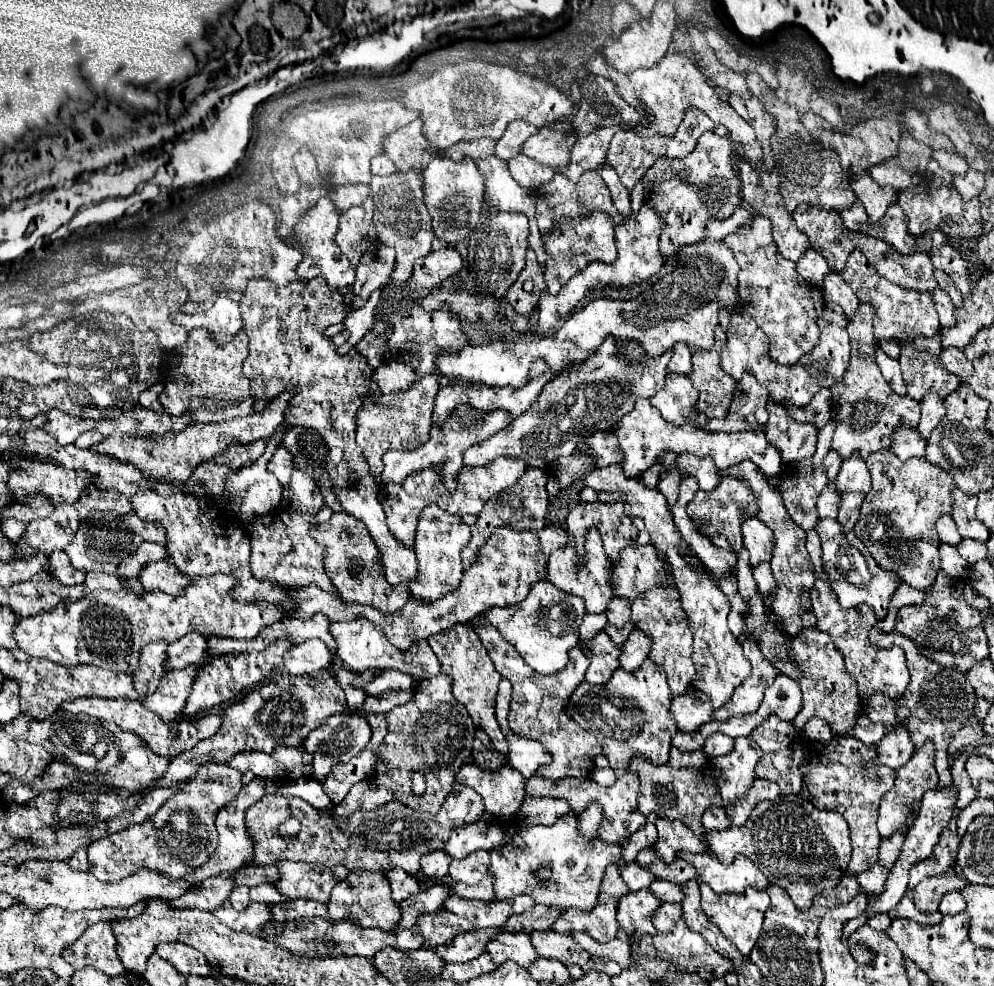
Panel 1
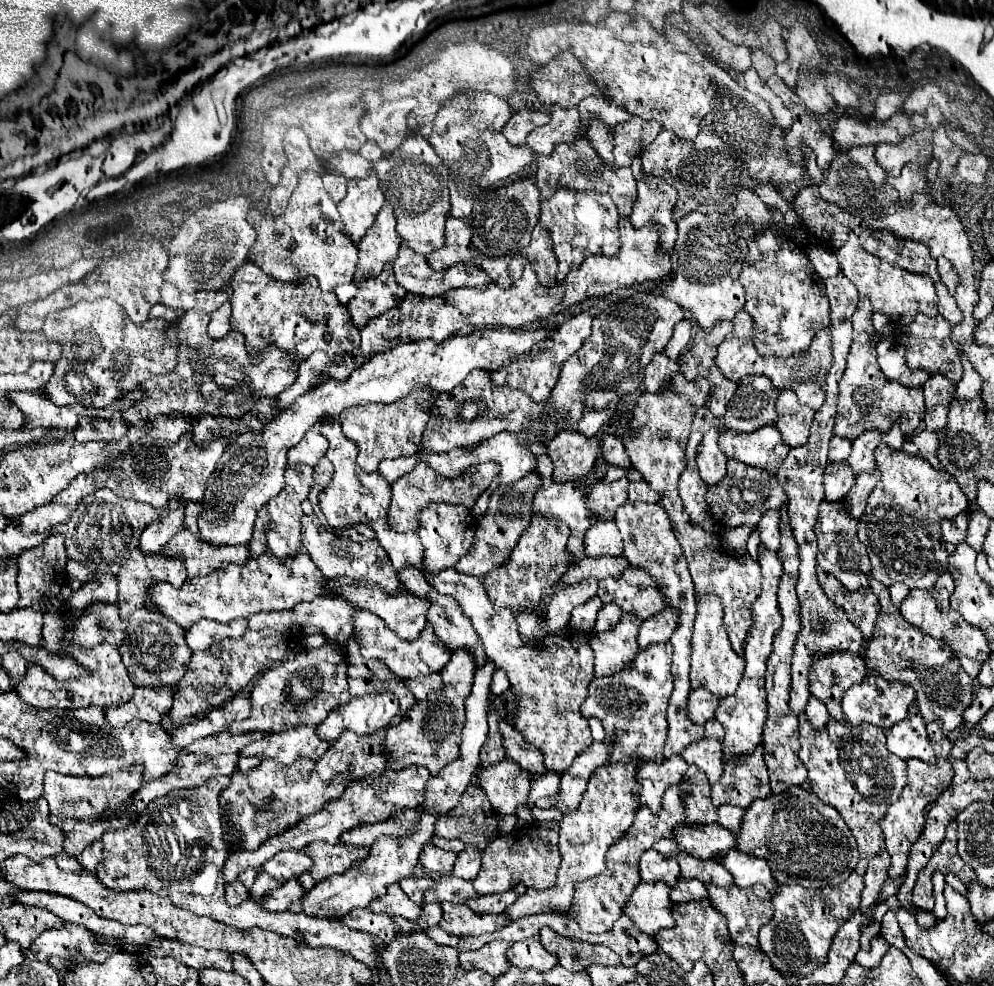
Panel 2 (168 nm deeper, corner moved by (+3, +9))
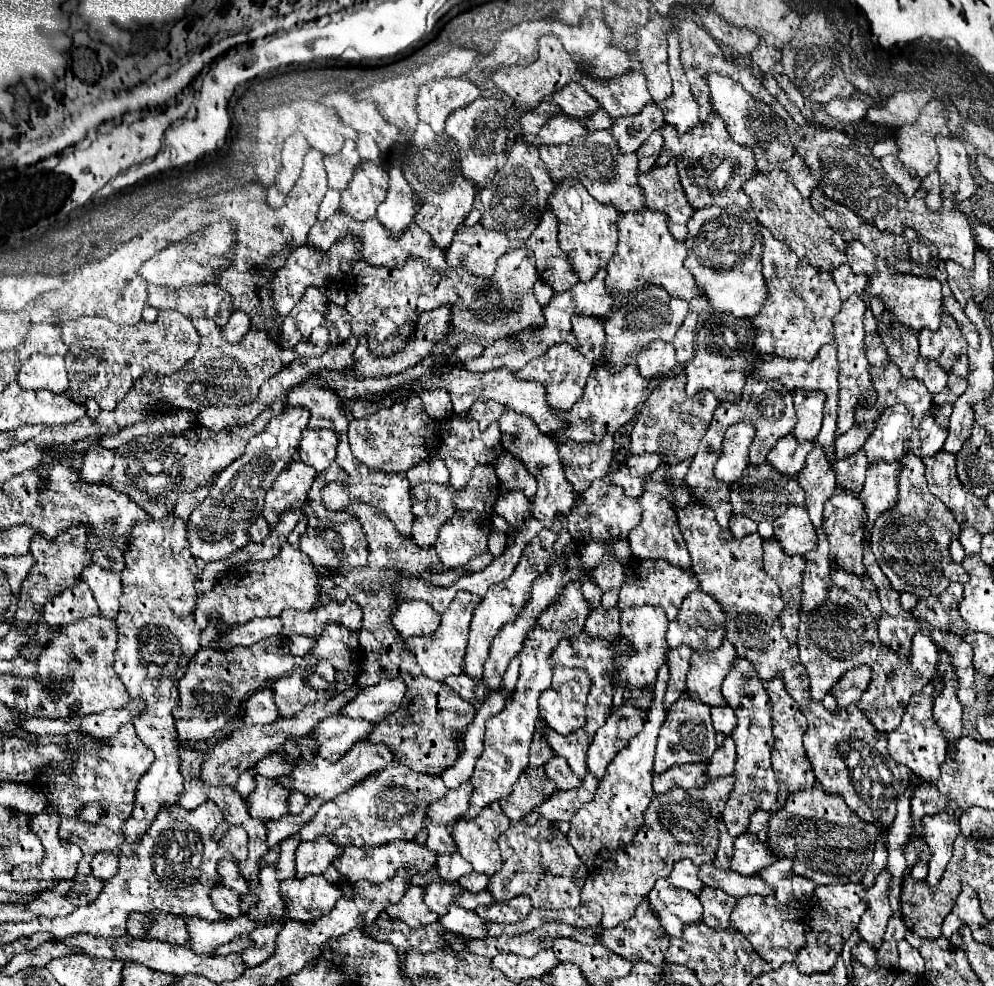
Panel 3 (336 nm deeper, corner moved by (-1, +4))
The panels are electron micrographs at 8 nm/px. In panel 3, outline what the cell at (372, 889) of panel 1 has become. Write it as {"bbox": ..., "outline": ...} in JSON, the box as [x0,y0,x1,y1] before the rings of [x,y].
{"bbox":[386,885,438,929],"outline":[[[410,885],[406,895],[397,904],[388,906],[386,912],[391,918],[404,921],[412,929],[438,921],[438,915],[426,909],[422,901],[422,887],[416,885]]]}

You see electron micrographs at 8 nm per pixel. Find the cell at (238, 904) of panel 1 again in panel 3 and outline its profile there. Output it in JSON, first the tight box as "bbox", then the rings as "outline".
{"bbox":[212,885,242,917],"outline":[[[224,885],[214,889],[214,893],[212,893],[214,907],[226,917],[238,917],[242,913],[240,911],[240,899],[242,899],[242,895],[238,895],[234,889],[224,887]]]}

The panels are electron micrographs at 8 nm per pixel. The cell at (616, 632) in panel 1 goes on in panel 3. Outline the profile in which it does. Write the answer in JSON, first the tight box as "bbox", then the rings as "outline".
{"bbox":[584,607,620,641],"outline":[[[598,607],[588,615],[584,631],[590,633],[590,637],[602,637],[602,639],[614,641],[614,637],[618,637],[618,629],[620,629],[618,617],[620,617],[620,611],[616,607],[610,607],[610,609]]]}

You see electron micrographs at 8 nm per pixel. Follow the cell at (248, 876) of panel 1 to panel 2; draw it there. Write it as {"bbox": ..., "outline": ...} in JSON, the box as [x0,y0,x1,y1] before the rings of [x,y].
{"bbox":[264,850,314,880],"outline":[[[288,850],[270,858],[264,864],[264,870],[278,880],[290,880],[308,872],[310,864],[314,864],[314,860],[310,860],[310,856],[306,856],[302,850]]]}

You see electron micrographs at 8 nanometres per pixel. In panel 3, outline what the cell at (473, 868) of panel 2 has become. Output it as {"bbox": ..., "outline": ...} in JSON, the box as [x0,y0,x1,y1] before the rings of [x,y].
{"bbox":[458,871,488,893],"outline":[[[472,871],[472,873],[464,875],[458,883],[460,883],[460,885],[462,885],[462,889],[466,889],[466,891],[480,893],[480,891],[484,891],[484,889],[486,889],[488,877],[486,877],[484,873],[476,873],[476,871]]]}

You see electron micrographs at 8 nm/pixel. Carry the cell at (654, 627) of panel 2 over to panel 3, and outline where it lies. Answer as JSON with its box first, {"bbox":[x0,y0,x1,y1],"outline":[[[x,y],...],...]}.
{"bbox":[666,593,724,649],"outline":[[[690,593],[682,607],[680,615],[668,625],[666,641],[670,649],[678,645],[688,645],[692,649],[716,649],[724,639],[724,617],[716,601],[702,593]]]}

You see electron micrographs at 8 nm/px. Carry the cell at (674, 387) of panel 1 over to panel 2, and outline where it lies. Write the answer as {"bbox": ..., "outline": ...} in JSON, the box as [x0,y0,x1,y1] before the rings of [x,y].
{"bbox":[642,352,678,392],"outline":[[[658,352],[658,356],[654,356],[654,360],[646,366],[642,382],[648,392],[658,392],[662,390],[662,382],[668,380],[676,370],[678,370],[678,364],[670,360],[664,352]]]}

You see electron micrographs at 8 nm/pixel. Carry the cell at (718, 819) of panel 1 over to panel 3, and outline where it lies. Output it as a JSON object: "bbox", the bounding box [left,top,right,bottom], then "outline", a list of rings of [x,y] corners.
{"bbox":[748,811,770,841],"outline":[[[756,811],[754,815],[750,815],[748,831],[752,835],[756,835],[760,841],[766,841],[766,825],[768,825],[768,819],[770,819],[770,813],[766,813],[766,811]]]}

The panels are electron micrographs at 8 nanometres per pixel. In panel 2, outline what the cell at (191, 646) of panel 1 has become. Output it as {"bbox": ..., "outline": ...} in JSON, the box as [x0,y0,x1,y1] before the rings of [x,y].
{"bbox":[186,620,248,650],"outline":[[[200,620],[188,630],[186,642],[188,642],[188,646],[192,650],[210,648],[210,644],[216,642],[216,640],[238,636],[238,628],[240,628],[240,636],[242,636],[246,632],[246,624],[248,624],[248,620],[238,620],[238,622],[230,622],[230,624],[220,624],[220,622],[212,622],[212,620]]]}

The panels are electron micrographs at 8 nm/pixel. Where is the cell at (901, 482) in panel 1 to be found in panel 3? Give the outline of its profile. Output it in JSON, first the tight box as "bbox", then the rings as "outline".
{"bbox":[870,455,968,599],"outline":[[[904,455],[898,473],[898,503],[894,509],[882,513],[870,527],[870,549],[892,589],[898,593],[908,591],[918,599],[940,595],[954,581],[968,581],[962,565],[954,563],[950,557],[950,543],[962,527],[950,509],[930,493],[924,473],[926,465],[920,457]]]}

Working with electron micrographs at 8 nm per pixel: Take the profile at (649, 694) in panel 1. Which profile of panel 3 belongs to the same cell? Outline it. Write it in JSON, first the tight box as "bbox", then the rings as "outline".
{"bbox":[664,645,692,709],"outline":[[[680,645],[678,649],[666,651],[666,665],[670,669],[670,679],[668,679],[668,687],[666,687],[666,695],[664,695],[666,709],[682,695],[682,691],[686,687],[686,673],[688,673],[688,665],[690,665],[690,655],[692,655],[692,649],[686,645]]]}

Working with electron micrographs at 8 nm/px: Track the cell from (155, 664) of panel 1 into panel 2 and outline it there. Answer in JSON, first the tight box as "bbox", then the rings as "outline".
{"bbox":[116,548,192,686],"outline":[[[140,548],[132,550],[130,558],[116,576],[118,610],[124,616],[122,620],[128,622],[126,640],[122,640],[118,652],[134,686],[176,686],[186,672],[186,664],[192,656],[192,650],[184,640],[186,628],[176,626],[174,620],[170,620],[168,616],[162,616],[160,612],[146,608],[150,586],[154,586],[156,582],[170,582],[174,588],[180,588],[186,578],[188,574],[182,564],[182,556],[166,556],[164,552],[146,556]]]}

